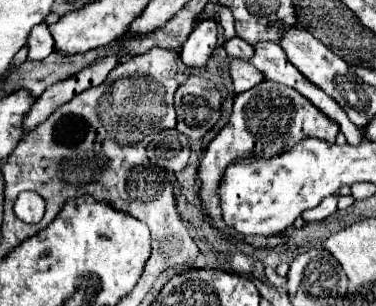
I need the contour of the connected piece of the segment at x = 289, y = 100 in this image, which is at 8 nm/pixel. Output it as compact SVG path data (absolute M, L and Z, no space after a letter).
M262 81L258 87L254 87L246 93L238 93L234 97L230 121L210 141L210 145L206 147L204 157L200 161L200 173L198 173L200 195L204 201L206 213L214 219L216 227L222 227L228 235L244 239L244 241L252 243L254 247L274 247L274 245L282 243L286 239L286 233L272 235L272 237L242 237L242 235L230 231L222 223L218 197L216 197L216 189L218 189L218 183L222 179L222 173L224 173L226 165L238 157L260 157L260 155L270 157L274 153L290 149L302 137L320 137L320 139L326 139L328 143L334 143L336 135L338 135L338 123L334 123L332 119L326 119L326 115L322 115L322 111L318 111L318 107L314 107L306 97L302 97L292 87Z

